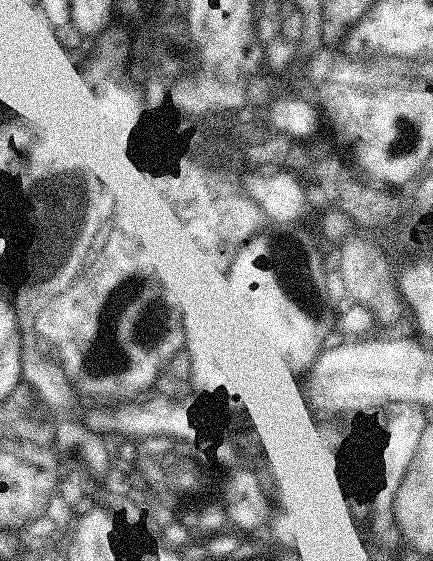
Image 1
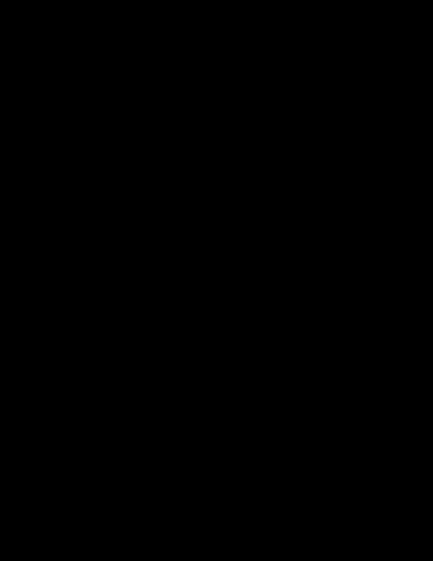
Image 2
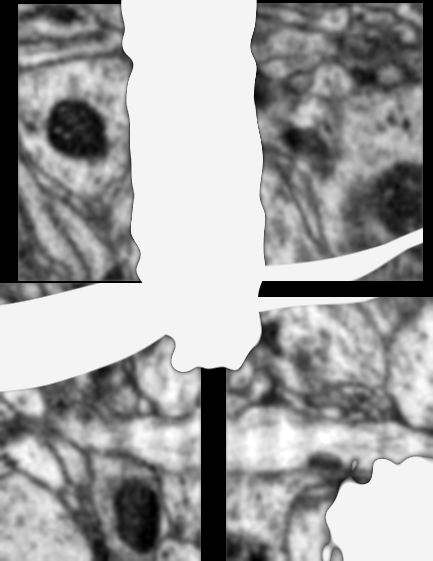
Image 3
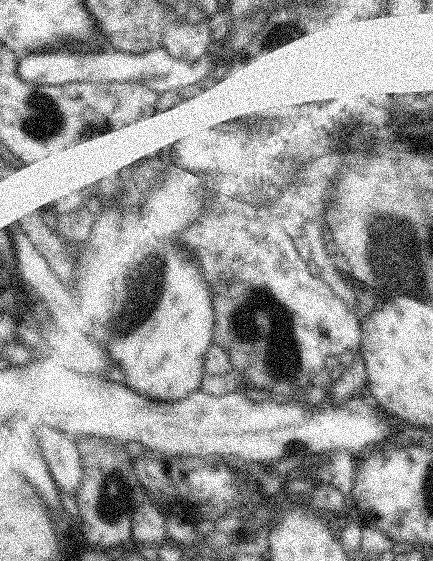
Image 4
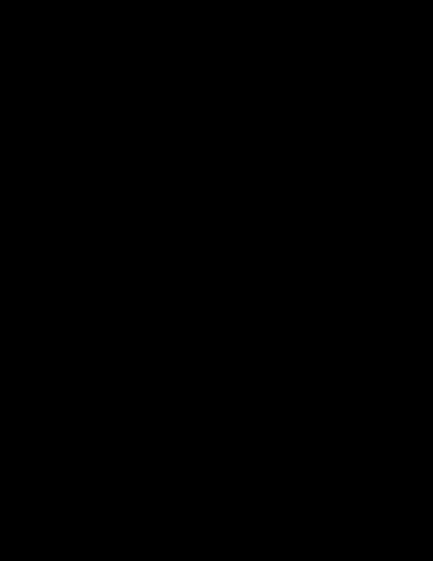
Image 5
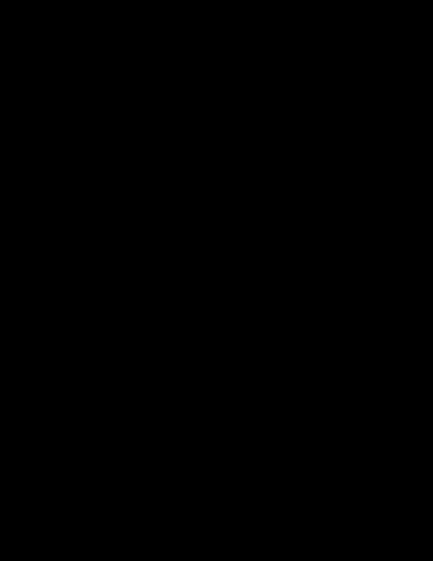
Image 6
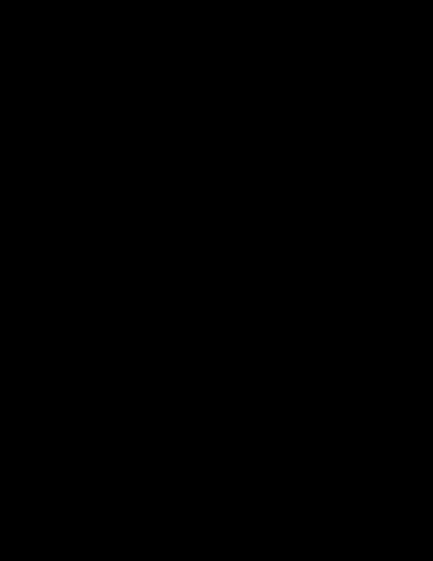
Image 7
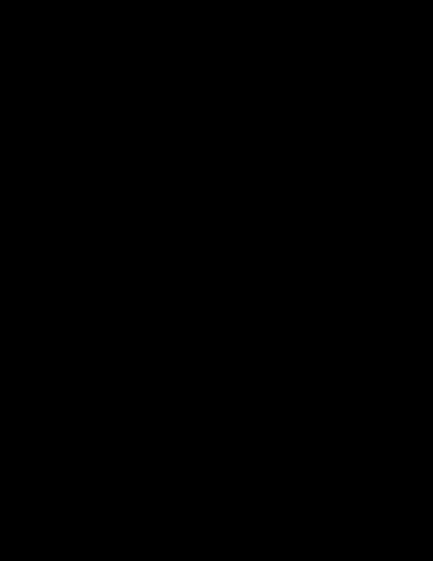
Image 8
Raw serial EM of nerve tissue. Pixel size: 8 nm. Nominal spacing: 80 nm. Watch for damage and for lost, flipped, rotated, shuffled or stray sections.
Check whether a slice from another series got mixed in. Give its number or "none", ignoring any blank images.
none

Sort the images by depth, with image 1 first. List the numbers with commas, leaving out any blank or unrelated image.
1, 4, 3

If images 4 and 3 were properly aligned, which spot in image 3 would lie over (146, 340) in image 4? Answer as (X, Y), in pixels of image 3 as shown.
(157, 369)

